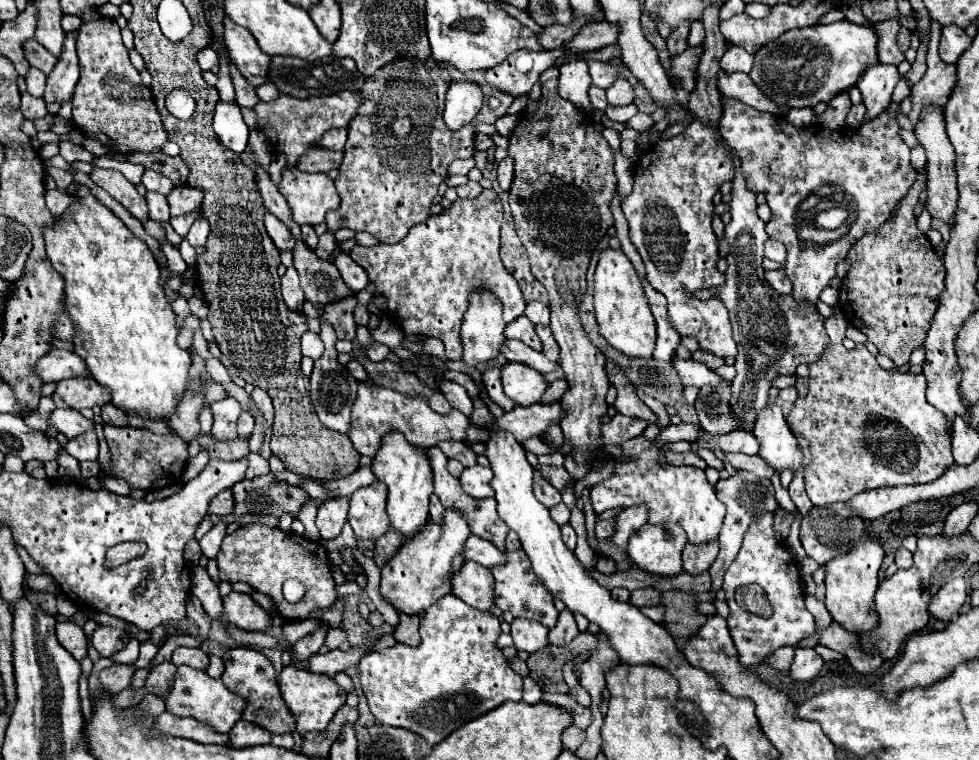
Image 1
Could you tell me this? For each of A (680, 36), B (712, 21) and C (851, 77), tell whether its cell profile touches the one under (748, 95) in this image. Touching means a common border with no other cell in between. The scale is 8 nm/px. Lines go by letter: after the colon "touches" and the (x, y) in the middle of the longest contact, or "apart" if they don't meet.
A: apart
B: touches (716, 85)
C: touches (765, 94)

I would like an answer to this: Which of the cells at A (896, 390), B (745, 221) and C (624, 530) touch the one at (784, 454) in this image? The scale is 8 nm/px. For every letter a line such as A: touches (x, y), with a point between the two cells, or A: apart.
A: touches (787, 423)
B: touches (757, 414)
C: apart

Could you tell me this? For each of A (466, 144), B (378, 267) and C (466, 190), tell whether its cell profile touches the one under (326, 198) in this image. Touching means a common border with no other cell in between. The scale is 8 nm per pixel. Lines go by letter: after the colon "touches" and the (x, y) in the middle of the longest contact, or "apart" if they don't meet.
A: touches (339, 200)
B: apart
C: apart

